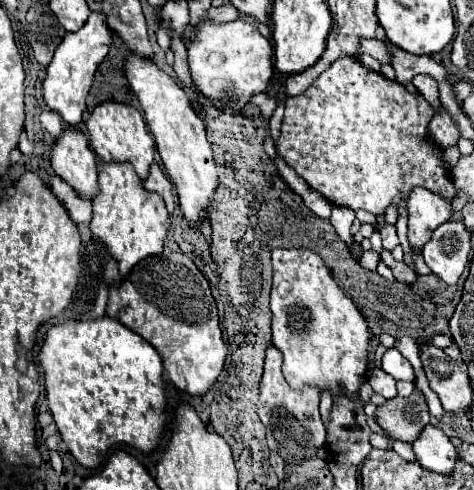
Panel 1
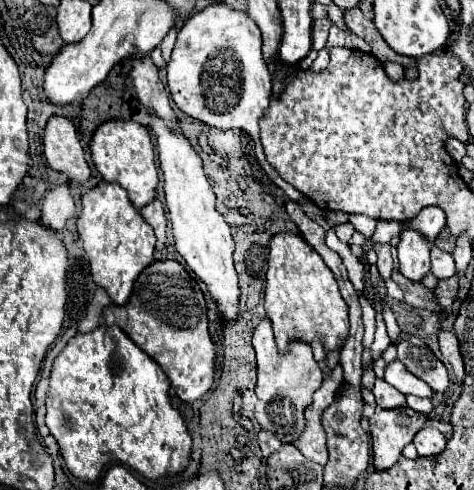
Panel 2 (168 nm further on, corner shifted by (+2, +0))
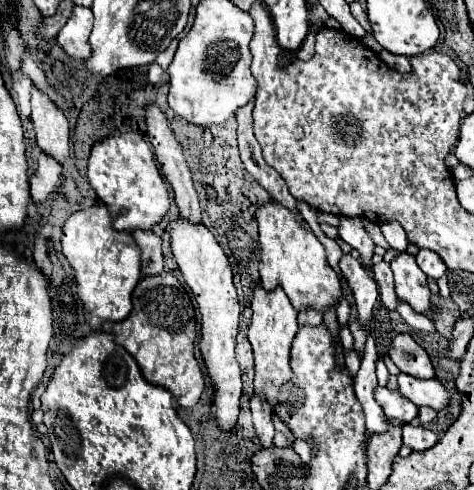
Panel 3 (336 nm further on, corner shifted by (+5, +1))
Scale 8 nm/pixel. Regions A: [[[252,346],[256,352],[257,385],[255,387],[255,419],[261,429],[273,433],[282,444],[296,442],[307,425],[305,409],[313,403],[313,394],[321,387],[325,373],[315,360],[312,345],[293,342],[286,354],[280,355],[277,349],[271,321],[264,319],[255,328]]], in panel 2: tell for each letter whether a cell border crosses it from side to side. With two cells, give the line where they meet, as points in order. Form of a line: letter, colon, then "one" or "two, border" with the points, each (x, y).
A: one

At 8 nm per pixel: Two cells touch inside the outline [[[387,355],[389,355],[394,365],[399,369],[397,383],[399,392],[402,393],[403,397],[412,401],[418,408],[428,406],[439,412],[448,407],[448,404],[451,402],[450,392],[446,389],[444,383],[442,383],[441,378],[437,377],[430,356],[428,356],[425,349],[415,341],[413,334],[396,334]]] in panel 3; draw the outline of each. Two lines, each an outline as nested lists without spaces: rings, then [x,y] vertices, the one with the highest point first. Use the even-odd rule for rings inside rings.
[[[396,334],[387,355],[398,367],[399,372],[424,380],[437,377],[430,356],[415,341],[413,334]]]
[[[399,372],[397,379],[399,392],[418,408],[428,406],[439,412],[446,409],[451,402],[450,392],[441,378],[424,380]]]

